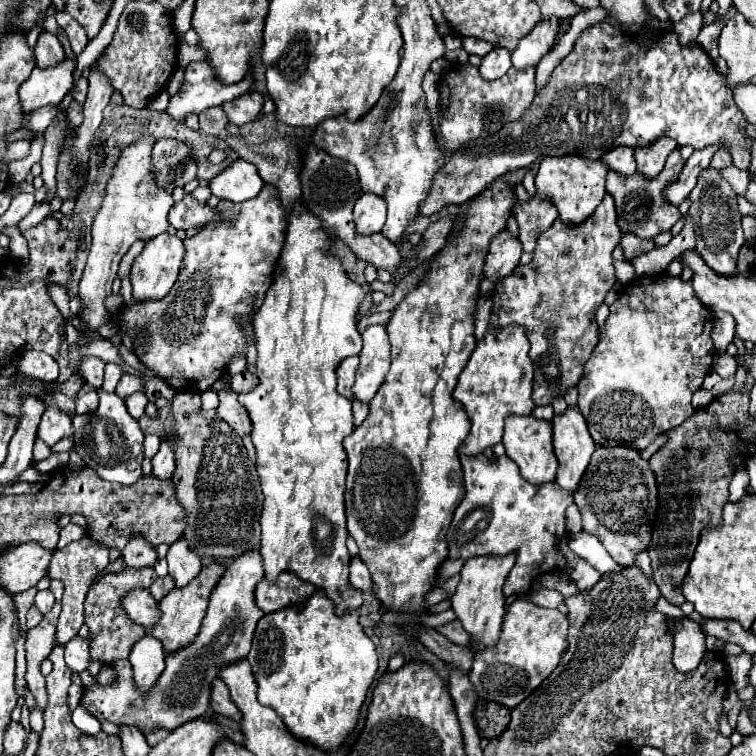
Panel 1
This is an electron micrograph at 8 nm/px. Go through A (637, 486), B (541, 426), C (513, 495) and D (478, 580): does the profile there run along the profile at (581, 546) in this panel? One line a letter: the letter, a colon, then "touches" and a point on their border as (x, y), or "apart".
A: touches (602, 546)
B: apart
C: touches (582, 557)
D: apart

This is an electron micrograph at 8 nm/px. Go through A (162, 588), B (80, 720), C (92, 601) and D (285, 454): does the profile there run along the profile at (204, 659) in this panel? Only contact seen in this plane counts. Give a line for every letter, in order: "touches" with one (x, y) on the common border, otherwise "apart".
A: apart
B: touches (90, 713)
C: touches (118, 659)
D: touches (261, 561)

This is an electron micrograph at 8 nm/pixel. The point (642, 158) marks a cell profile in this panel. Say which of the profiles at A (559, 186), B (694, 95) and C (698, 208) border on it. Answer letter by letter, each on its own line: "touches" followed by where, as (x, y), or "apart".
A: apart
B: touches (658, 138)
C: apart

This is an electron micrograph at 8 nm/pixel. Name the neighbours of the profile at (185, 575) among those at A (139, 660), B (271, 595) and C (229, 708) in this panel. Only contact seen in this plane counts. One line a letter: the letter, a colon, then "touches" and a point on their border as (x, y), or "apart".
A: apart
B: apart
C: apart

